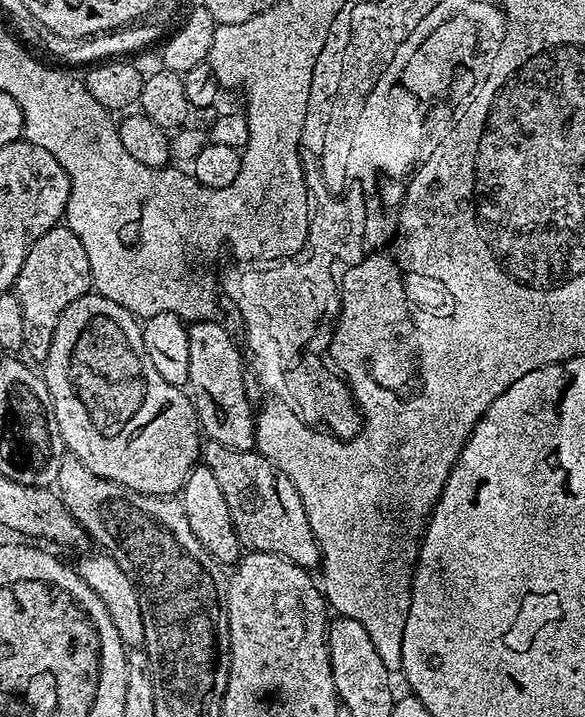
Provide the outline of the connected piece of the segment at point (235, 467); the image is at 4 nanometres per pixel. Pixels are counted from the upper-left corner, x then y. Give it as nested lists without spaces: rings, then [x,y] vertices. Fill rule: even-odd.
[[[208,440],[203,445],[202,460],[210,470],[214,470],[214,478],[218,478],[218,486],[222,486],[226,506],[230,506],[230,518],[245,549],[254,552],[277,552],[279,556],[290,558],[290,562],[309,570],[321,567],[320,544],[316,540],[314,530],[310,530],[310,518],[306,514],[306,506],[302,506],[302,498],[294,482],[290,482],[290,478],[281,468],[274,466],[274,462],[266,459],[261,452],[230,450],[230,446],[222,446],[213,440]]]

